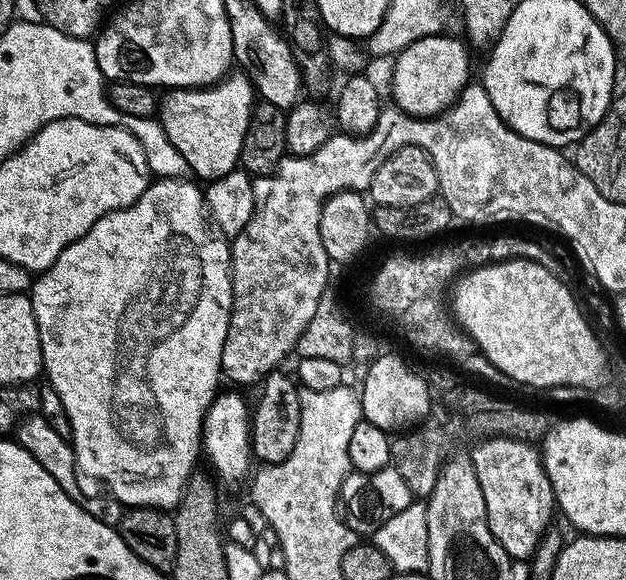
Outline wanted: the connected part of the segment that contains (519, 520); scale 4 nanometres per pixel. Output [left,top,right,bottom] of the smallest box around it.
[470,437,554,560]

